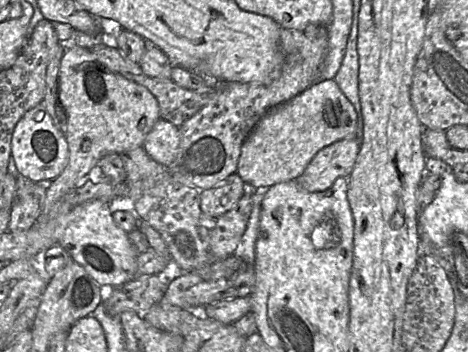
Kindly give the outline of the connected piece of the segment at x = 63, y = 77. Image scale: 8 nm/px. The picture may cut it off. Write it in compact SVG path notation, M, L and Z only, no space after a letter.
M72 46L60 61L56 83L57 101L65 115L63 134L68 144L68 162L46 188L40 218L48 217L56 203L87 180L90 171L109 153L122 154L142 147L148 133L161 118L156 98L143 86L127 80L100 63L89 50Z

